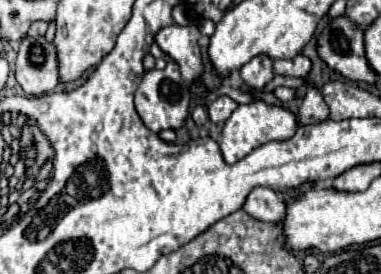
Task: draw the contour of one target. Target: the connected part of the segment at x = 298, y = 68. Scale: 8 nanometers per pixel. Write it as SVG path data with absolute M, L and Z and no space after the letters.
M297 54L295 58L289 58L289 60L273 60L273 72L281 76L305 78L309 70L311 70L311 62L303 54Z

